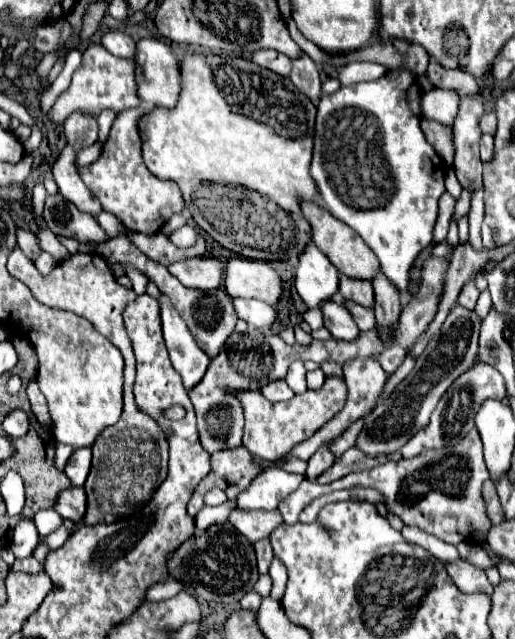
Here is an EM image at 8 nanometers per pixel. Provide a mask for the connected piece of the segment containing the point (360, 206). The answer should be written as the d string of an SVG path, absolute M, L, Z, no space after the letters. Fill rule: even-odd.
M390 70L384 76L360 82L348 88L340 88L330 96L322 96L316 116L314 136L314 158L310 172L318 186L322 206L356 230L364 242L372 248L382 264L382 272L396 286L400 294L408 292L410 268L418 254L432 244L432 228L438 216L438 200L446 192L444 176L446 164L428 144L420 120L422 94L416 86L410 70Z

